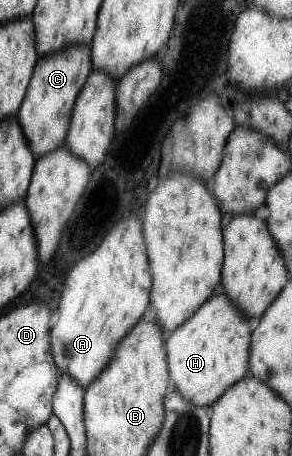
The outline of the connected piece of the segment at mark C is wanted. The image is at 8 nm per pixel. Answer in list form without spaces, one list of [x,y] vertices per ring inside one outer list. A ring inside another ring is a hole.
[[[72,44],[60,52],[38,57],[28,90],[17,110],[17,119],[28,140],[28,148],[36,158],[63,146],[72,116],[73,106],[86,79],[92,72],[91,46]]]

